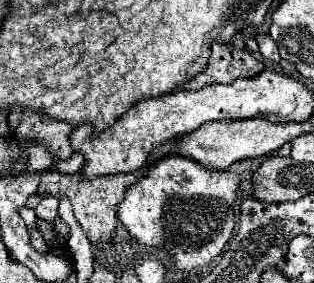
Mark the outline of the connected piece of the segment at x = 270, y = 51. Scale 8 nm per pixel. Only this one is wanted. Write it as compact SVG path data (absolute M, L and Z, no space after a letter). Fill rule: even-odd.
M258 34L256 40L258 40L258 46L260 46L262 56L264 56L266 60L274 60L276 54L278 54L278 46L276 46L276 42L274 42L268 34Z

